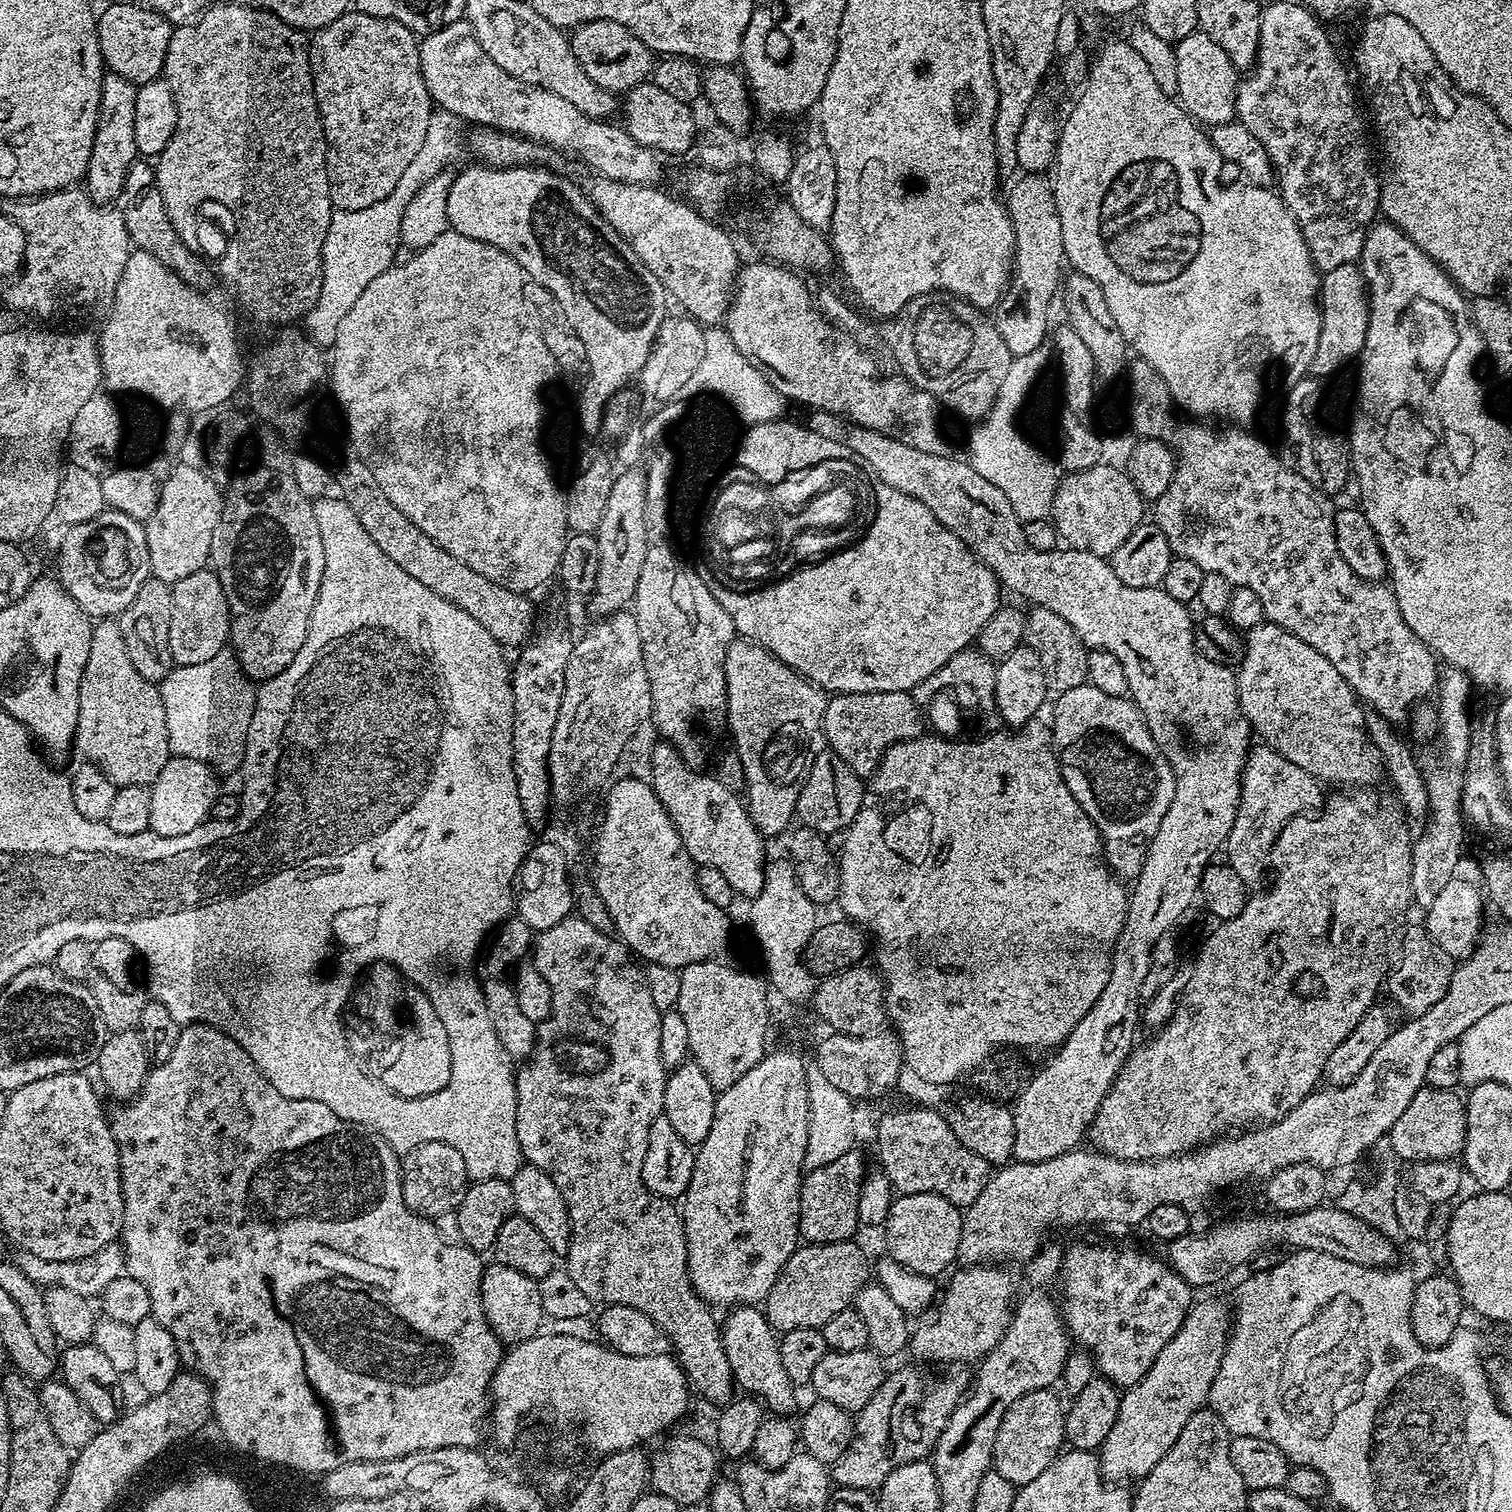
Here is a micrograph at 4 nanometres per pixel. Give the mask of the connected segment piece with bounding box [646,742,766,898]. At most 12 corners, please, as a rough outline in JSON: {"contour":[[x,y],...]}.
{"contour":[[651,745],[650,783],[692,863],[737,897],[763,888],[766,840],[745,801]]}

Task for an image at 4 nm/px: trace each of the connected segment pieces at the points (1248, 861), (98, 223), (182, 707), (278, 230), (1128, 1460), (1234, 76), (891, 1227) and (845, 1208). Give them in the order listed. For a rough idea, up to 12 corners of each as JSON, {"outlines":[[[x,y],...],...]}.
{"outlines":[[[1253,747],[1226,863],[1245,882],[1266,872],[1278,834],[1321,807],[1321,781]],[[83,187],[13,199],[8,304],[107,313],[128,261],[119,207]],[[231,651],[158,687],[172,756],[243,765],[256,688]],[[172,29],[155,161],[261,320],[309,312],[333,207],[305,33]],[[1197,1299],[1098,1449],[1139,1482],[1208,1403],[1234,1323]],[[1197,30],[1175,41],[1176,96],[1204,126],[1236,120],[1238,69]],[[938,1194],[897,1195],[887,1255],[923,1276],[957,1263],[961,1209]],[[860,1150],[800,1182],[800,1239],[852,1240],[866,1167]]]}

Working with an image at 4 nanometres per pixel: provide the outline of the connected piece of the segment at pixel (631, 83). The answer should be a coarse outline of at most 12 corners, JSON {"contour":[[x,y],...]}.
{"contour":[[618,22],[580,24],[570,43],[586,78],[627,94],[654,53]]}

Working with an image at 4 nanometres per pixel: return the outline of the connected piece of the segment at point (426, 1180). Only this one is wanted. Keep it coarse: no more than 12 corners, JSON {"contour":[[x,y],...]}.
{"contour":[[446,1142],[407,1153],[400,1177],[408,1209],[455,1212],[470,1183]]}

